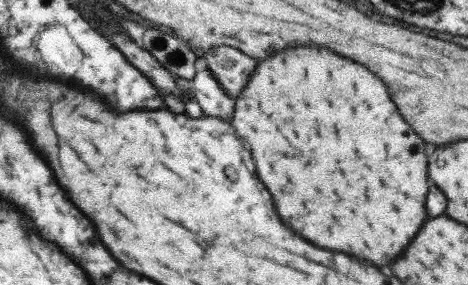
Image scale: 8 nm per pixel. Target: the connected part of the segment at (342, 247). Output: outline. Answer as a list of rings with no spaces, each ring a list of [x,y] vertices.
[[[299,46],[263,60],[242,94],[231,94],[236,99],[232,124],[255,152],[259,176],[271,188],[287,226],[317,246],[361,256],[377,266],[389,264],[423,224],[427,158],[423,140],[401,120],[383,82],[327,48]]]

